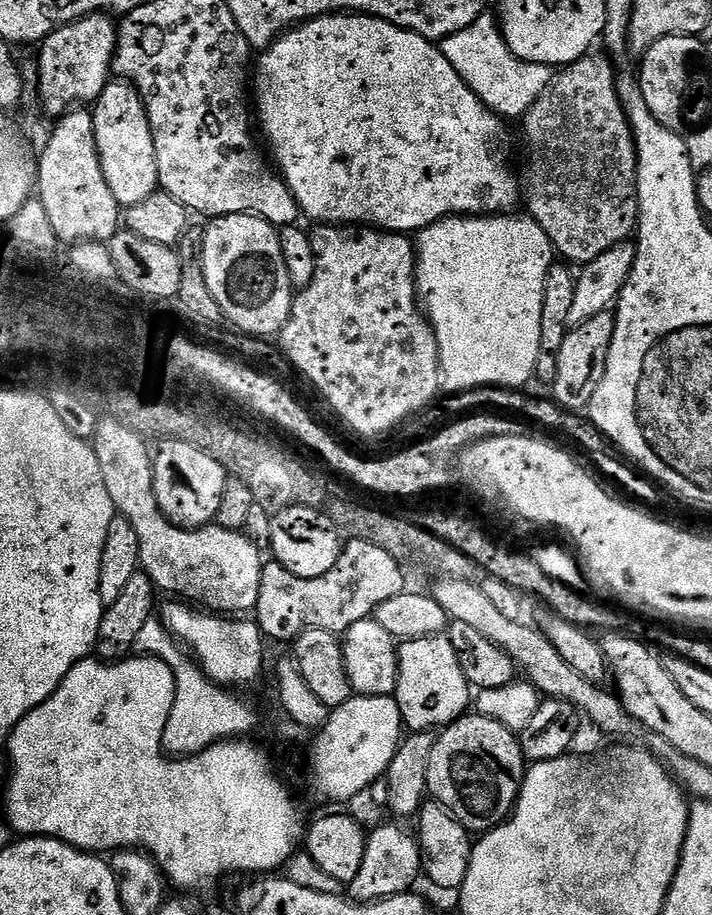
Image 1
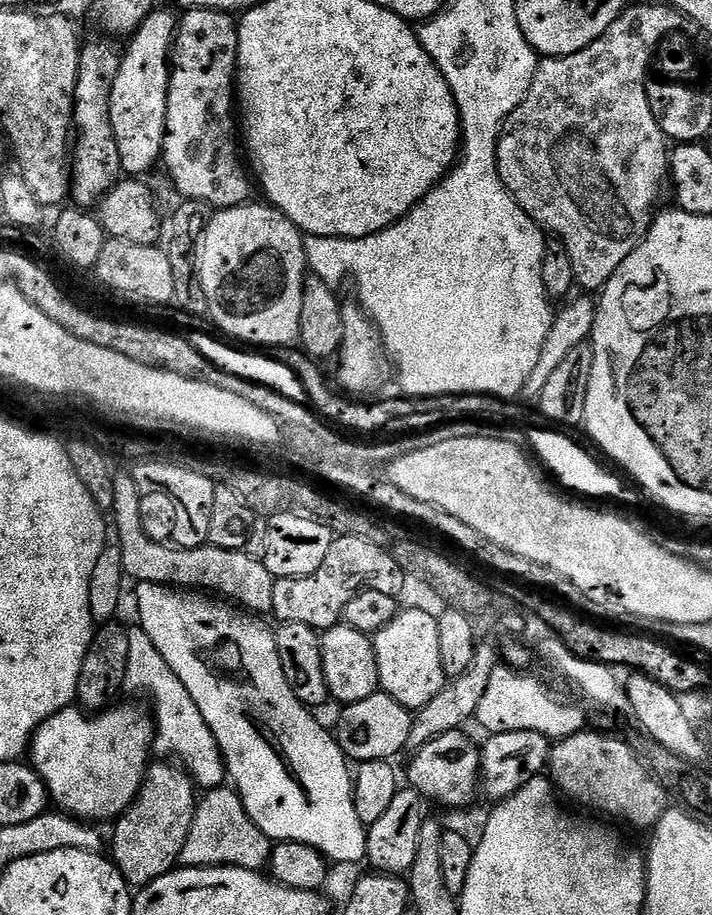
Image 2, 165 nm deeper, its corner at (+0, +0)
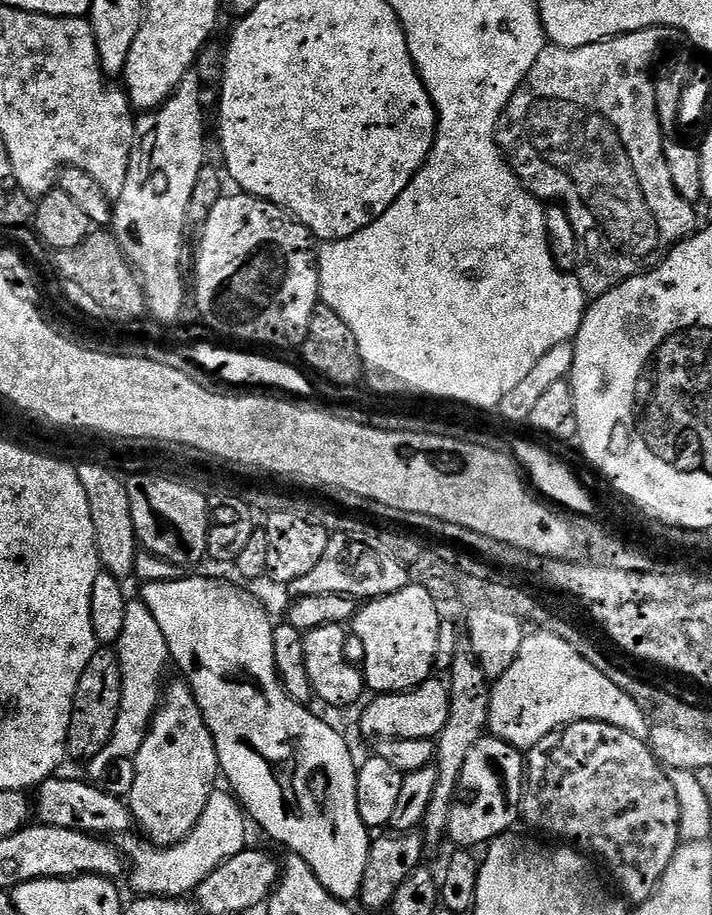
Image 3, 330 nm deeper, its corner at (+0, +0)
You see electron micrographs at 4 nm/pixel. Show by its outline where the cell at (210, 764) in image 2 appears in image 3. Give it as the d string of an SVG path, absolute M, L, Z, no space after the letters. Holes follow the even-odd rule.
M143 599L128 600L126 622L122 625L122 634L114 645L114 651L120 659L122 670L122 702L110 742L104 747L102 754L98 754L87 765L92 776L103 777L116 761L132 760L136 757L148 732L148 725L152 723L152 717L160 706L162 685L165 683L164 671L170 668L170 657L162 630L158 630L158 622L154 622L154 616L144 605Z

